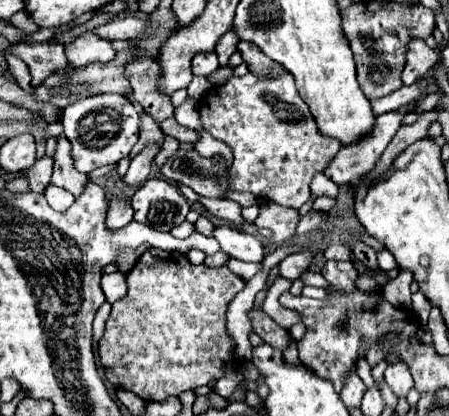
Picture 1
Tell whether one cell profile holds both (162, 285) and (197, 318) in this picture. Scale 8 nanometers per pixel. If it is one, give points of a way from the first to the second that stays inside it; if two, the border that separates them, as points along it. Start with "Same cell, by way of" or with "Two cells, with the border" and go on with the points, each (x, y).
Same cell, by way of (180, 307)

